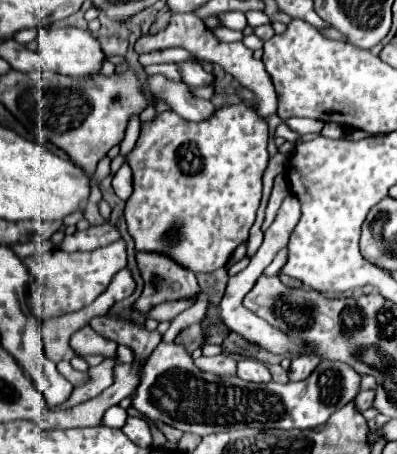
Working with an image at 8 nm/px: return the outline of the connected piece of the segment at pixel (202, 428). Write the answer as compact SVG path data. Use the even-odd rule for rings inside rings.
M160 343L142 371L142 381L132 401L152 421L164 421L180 431L206 437L232 427L256 429L314 429L344 407L360 391L360 375L342 361L324 359L304 381L248 383L240 377L218 377L196 369L192 357L176 343Z

